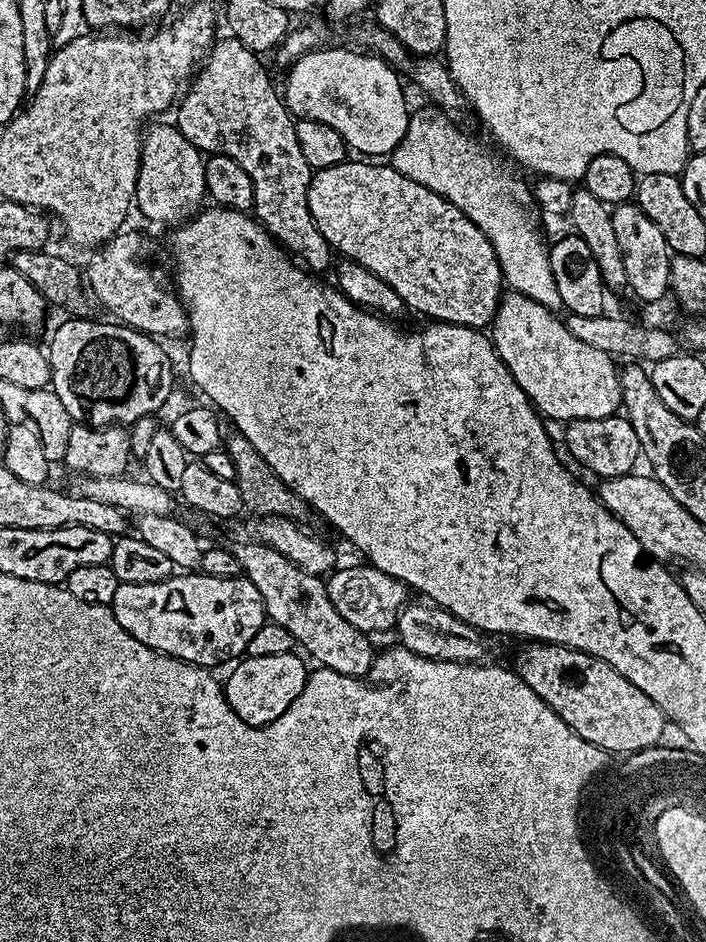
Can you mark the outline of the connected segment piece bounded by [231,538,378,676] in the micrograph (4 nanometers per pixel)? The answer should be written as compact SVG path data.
M259 539L244 540L241 544L231 545L232 553L238 558L241 573L262 594L262 602L267 619L278 626L286 626L294 634L297 645L309 657L313 656L321 668L329 668L338 674L347 676L365 676L370 666L376 661L377 649L372 649L373 637L358 630L334 610L334 602L328 597L327 583L314 574L306 574L290 558L268 544L261 544Z

